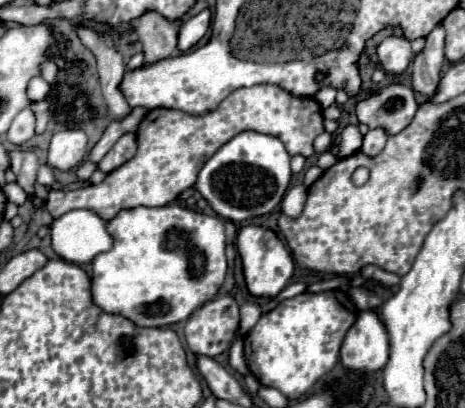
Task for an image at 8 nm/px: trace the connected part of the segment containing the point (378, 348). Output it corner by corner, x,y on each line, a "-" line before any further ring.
373,310
357,314
357,322
345,334
341,346
341,362
349,372
375,372
385,366
389,358
387,330

